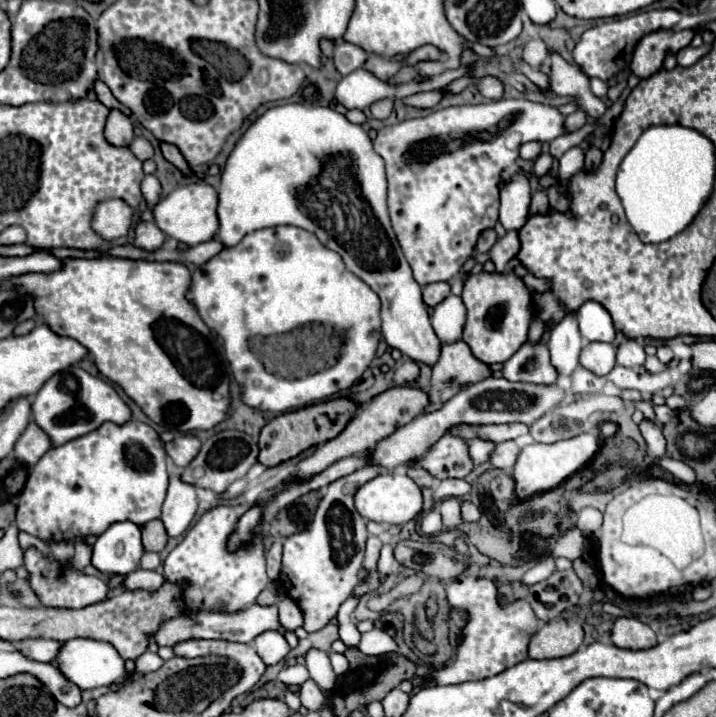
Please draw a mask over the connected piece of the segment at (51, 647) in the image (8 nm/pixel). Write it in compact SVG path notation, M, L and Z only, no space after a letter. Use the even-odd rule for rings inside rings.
M24 639L22 641L22 649L24 653L28 653L32 659L36 661L44 661L44 663L52 663L58 655L58 651L62 649L64 643L60 641L52 641L52 639Z

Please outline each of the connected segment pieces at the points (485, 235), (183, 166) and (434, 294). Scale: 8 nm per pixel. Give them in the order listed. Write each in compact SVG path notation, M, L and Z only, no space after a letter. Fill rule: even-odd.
M494 229L483 231L478 239L476 250L479 253L488 252L497 241L497 235Z
M160 143L160 147L162 147L162 155L164 155L164 159L166 159L166 161L170 161L172 165L176 165L184 175L192 175L192 171L190 171L188 163L184 161L184 157L182 157L182 153L176 149L176 145Z
M428 283L422 287L424 303L430 307L436 307L450 295L450 285L448 283Z

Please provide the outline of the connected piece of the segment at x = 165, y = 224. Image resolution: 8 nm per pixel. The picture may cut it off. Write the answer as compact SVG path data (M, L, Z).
M192 183L174 189L168 197L164 197L156 207L154 207L154 219L156 225L168 235L174 237L186 245L198 245L204 241L210 241L216 231L218 231L218 193L212 185L208 183Z

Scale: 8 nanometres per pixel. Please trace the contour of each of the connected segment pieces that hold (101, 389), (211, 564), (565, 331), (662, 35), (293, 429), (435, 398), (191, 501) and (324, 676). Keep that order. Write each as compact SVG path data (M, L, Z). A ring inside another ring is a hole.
M72 365L44 383L44 387L34 397L32 415L34 421L50 435L54 445L64 445L66 441L98 429L104 421L112 421L118 425L130 421L130 407L100 377L94 377L82 367Z
M214 507L204 513L200 521L186 533L184 541L168 555L164 561L164 575L168 581L188 579L190 587L184 593L188 611L212 609L220 613L236 613L256 603L256 597L262 589L268 587L266 561L264 561L264 545L262 537L254 537L252 549L240 549L236 553L228 553L224 549L224 541L228 533L236 527L238 517L248 507Z
M568 313L552 329L548 349L550 349L550 363L554 365L558 375L570 375L576 369L578 355L582 351L582 337L574 313Z
M658 29L640 39L636 45L630 69L634 75L646 79L654 75L656 71L662 69L664 57L668 53L678 53L686 45L690 45L694 37L694 29L684 29L684 31L668 31L668 29Z
M330 399L330 401L322 401L316 405L308 405L304 409L288 411L284 415L274 417L260 431L258 461L266 467L276 467L278 463L288 461L288 459L300 455L302 451L306 451L318 443L330 441L332 437L336 437L346 427L346 423L356 413L356 409L358 409L356 403L350 399Z
M464 341L442 345L440 361L434 365L432 385L428 389L428 407L424 409L424 413L440 409L460 389L484 381L490 375L490 367L478 361Z
M170 475L170 487L166 501L162 505L160 521L166 527L170 537L182 535L196 515L196 489L192 485L184 485L178 475Z
M312 649L310 651L310 663L306 663L308 671L310 671L310 677L326 691L326 693L332 693L334 687L336 687L336 675L332 671L332 665L330 665L330 659L324 651L318 651L318 649Z

